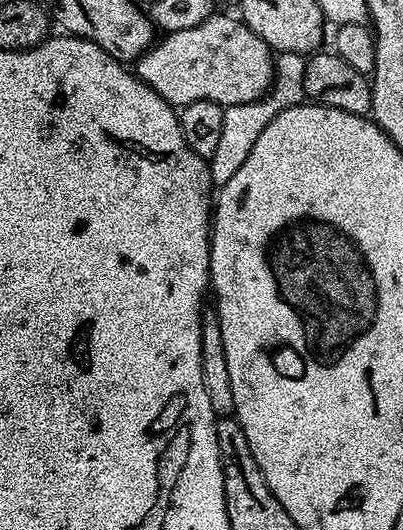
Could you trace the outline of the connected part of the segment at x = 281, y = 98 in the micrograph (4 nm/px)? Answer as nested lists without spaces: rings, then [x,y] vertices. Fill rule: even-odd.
[[[284,53],[277,58],[274,66],[274,84],[270,86],[270,92],[258,101],[244,103],[243,105],[231,105],[224,115],[224,128],[220,130],[220,143],[216,143],[216,155],[208,158],[210,167],[210,180],[215,186],[221,187],[244,167],[244,159],[248,159],[248,151],[256,147],[256,139],[260,139],[260,131],[272,123],[272,119],[280,111],[284,111],[293,105],[303,104],[302,84],[304,83],[304,67],[306,57],[301,53]]]

